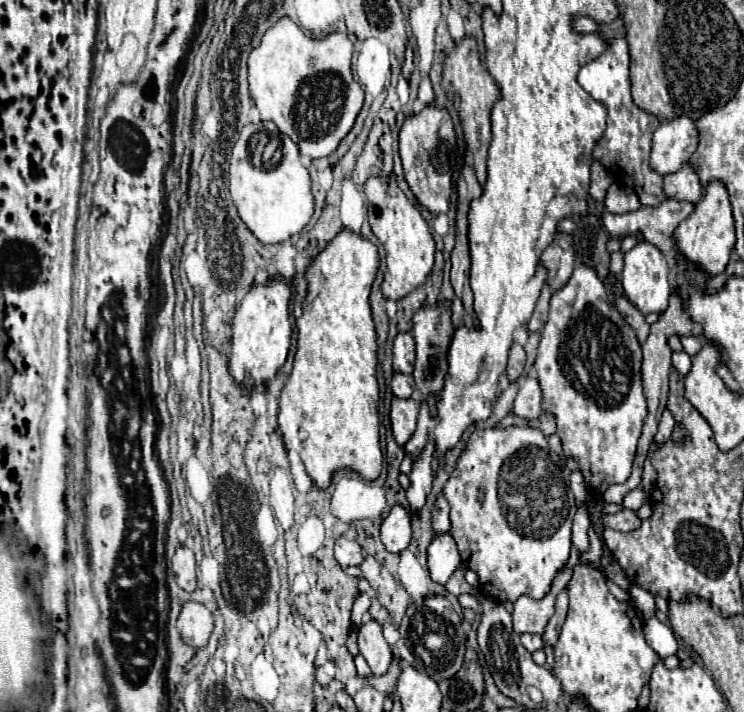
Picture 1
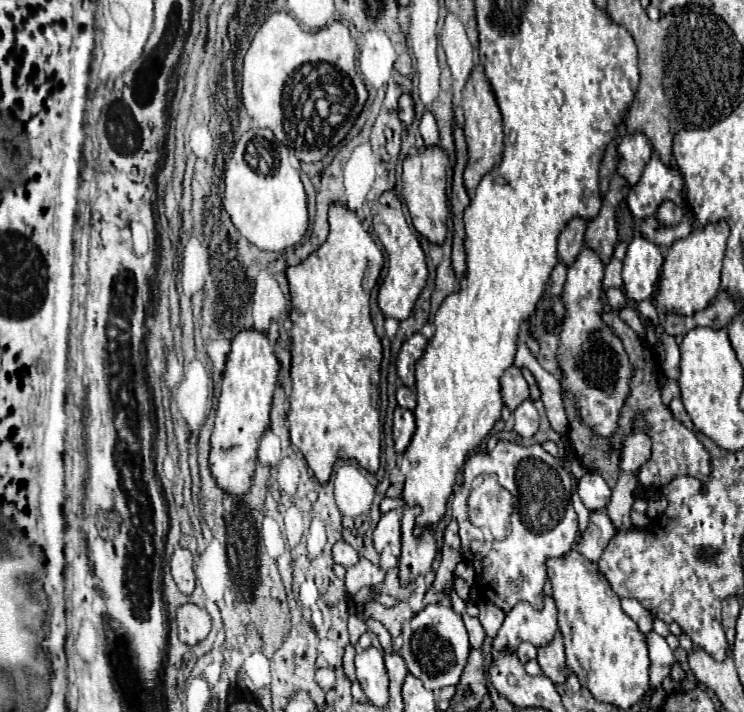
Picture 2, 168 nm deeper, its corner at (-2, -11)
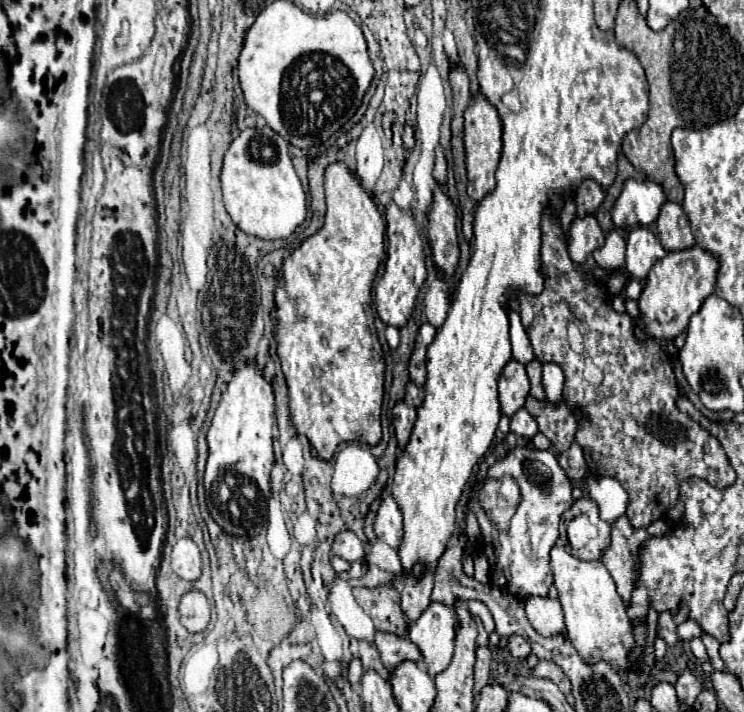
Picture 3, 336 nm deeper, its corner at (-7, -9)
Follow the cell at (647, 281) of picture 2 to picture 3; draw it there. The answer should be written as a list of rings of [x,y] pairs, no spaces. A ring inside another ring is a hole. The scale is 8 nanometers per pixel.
[[[639,226],[631,230],[627,238],[627,272],[635,280],[645,282],[653,264],[659,262],[665,254],[667,252],[657,240],[657,236],[651,230]]]

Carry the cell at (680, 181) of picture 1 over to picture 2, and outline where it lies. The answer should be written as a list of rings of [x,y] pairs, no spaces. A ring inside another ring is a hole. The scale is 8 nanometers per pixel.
[[[662,202],[658,212],[656,212],[658,222],[664,226],[678,226],[682,216],[684,216],[684,210],[678,208],[674,202]]]

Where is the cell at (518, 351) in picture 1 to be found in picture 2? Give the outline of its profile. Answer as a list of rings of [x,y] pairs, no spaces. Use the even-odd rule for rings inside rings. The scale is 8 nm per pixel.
[[[510,366],[502,378],[500,378],[500,394],[502,394],[502,402],[510,408],[516,410],[526,398],[530,398],[528,392],[528,384],[520,372],[520,368]]]

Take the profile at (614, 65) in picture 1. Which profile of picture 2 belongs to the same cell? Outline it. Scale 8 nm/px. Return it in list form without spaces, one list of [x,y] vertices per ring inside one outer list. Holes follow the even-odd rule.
[[[620,126],[618,140],[618,174],[622,174],[630,184],[636,184],[652,154],[652,148],[648,148],[648,138],[644,134],[628,134],[626,126]]]

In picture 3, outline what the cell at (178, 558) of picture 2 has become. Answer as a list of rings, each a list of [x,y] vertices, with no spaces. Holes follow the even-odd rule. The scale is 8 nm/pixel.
[[[181,538],[173,546],[171,566],[177,576],[183,580],[195,582],[201,576],[201,552],[191,538]]]

